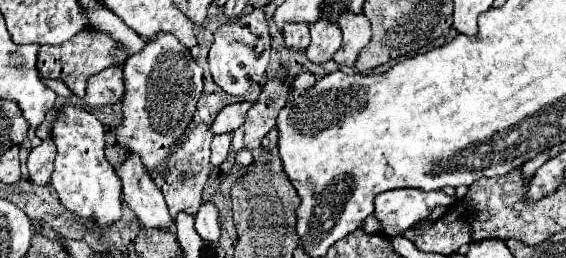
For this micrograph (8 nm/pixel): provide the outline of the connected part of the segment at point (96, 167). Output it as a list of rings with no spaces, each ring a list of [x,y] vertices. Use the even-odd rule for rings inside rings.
[[[66,103],[66,107],[58,111],[52,139],[58,147],[52,179],[62,205],[82,219],[94,221],[102,229],[110,229],[122,215],[122,185],[114,173],[114,167],[104,157],[102,123],[90,111]]]

